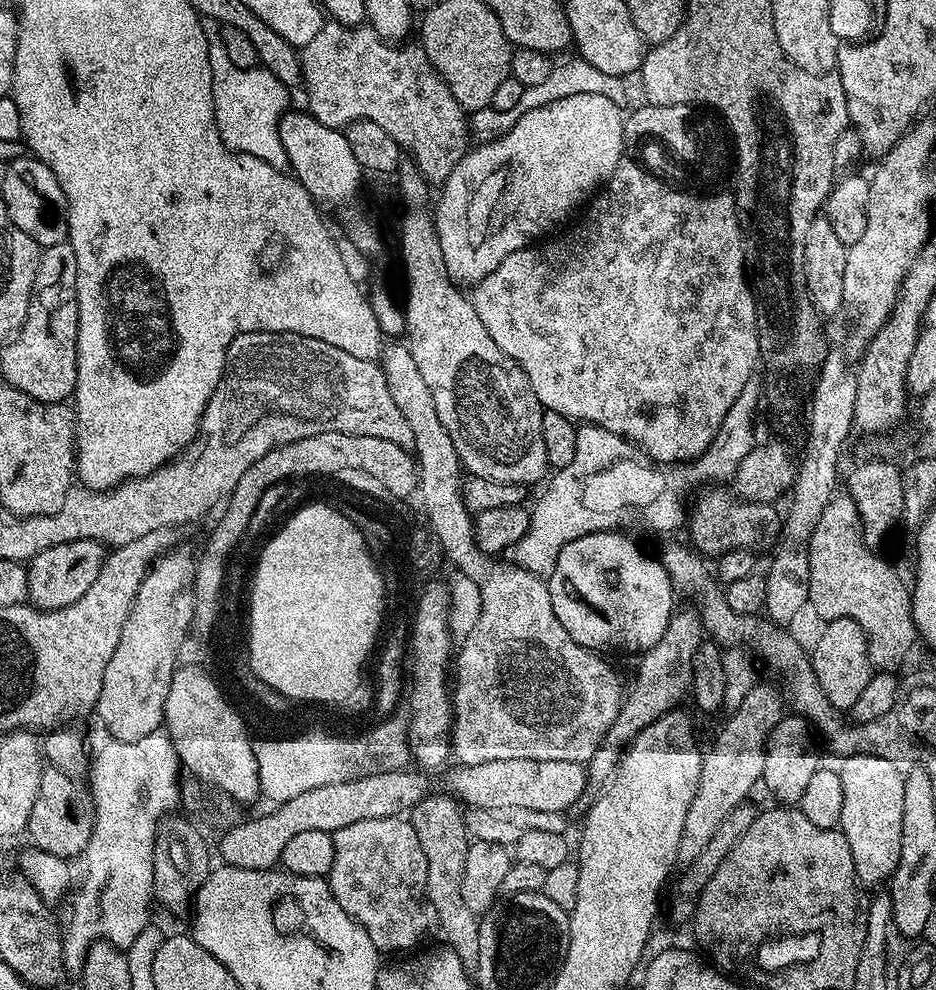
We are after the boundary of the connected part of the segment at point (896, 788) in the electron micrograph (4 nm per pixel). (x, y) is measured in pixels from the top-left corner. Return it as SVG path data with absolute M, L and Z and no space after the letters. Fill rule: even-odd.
M845 756L839 761L843 805L839 831L850 842L856 879L861 885L892 879L902 839L902 800L905 773L900 765L877 756Z

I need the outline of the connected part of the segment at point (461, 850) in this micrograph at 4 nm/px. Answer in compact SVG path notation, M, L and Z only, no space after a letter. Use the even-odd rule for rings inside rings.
M429 794L424 796L414 805L410 813L410 821L416 834L418 834L419 845L426 854L426 894L430 906L434 906L434 914L438 921L439 931L444 931L447 943L456 951L458 958L462 958L465 968L475 969L478 962L478 930L480 929L480 921L477 913L470 910L470 906L466 906L466 901L462 899L462 874L466 874L466 854L468 853L468 845L470 843L470 835L468 836L468 828L464 825L464 816L462 805L459 800L451 795L435 796Z

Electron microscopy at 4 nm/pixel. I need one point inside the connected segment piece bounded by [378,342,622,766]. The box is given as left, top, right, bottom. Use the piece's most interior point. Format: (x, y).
(523, 688)

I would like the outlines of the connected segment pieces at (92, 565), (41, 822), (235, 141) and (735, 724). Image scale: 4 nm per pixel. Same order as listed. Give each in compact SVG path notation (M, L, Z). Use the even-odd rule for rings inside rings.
M97 540L62 542L58 546L50 546L50 550L42 550L26 564L31 607L49 612L78 602L78 598L82 598L82 594L94 586L94 578L98 578L98 570L102 570L105 555L105 545Z
M53 766L45 767L40 773L38 794L34 798L26 829L26 836L32 839L29 840L31 847L67 861L71 861L72 856L83 857L96 821L89 789L79 788L76 784L79 783L62 770Z
M200 17L202 30L206 34L210 54L210 74L212 75L212 101L214 118L222 142L231 152L250 154L262 158L270 166L281 170L288 168L286 150L278 134L280 119L289 111L288 94L290 88L279 81L267 68L239 68L226 58L226 50L220 37L221 25L214 18Z
M757 682L752 685L750 694L742 698L742 706L731 709L728 721L720 728L716 741L709 752L703 753L702 774L698 780L698 790L694 790L694 802L686 812L686 826L682 830L680 849L676 855L681 865L694 862L698 854L710 842L710 838L722 826L724 819L734 810L734 806L745 803L755 784L764 779L764 743L782 715L782 692L772 684Z

